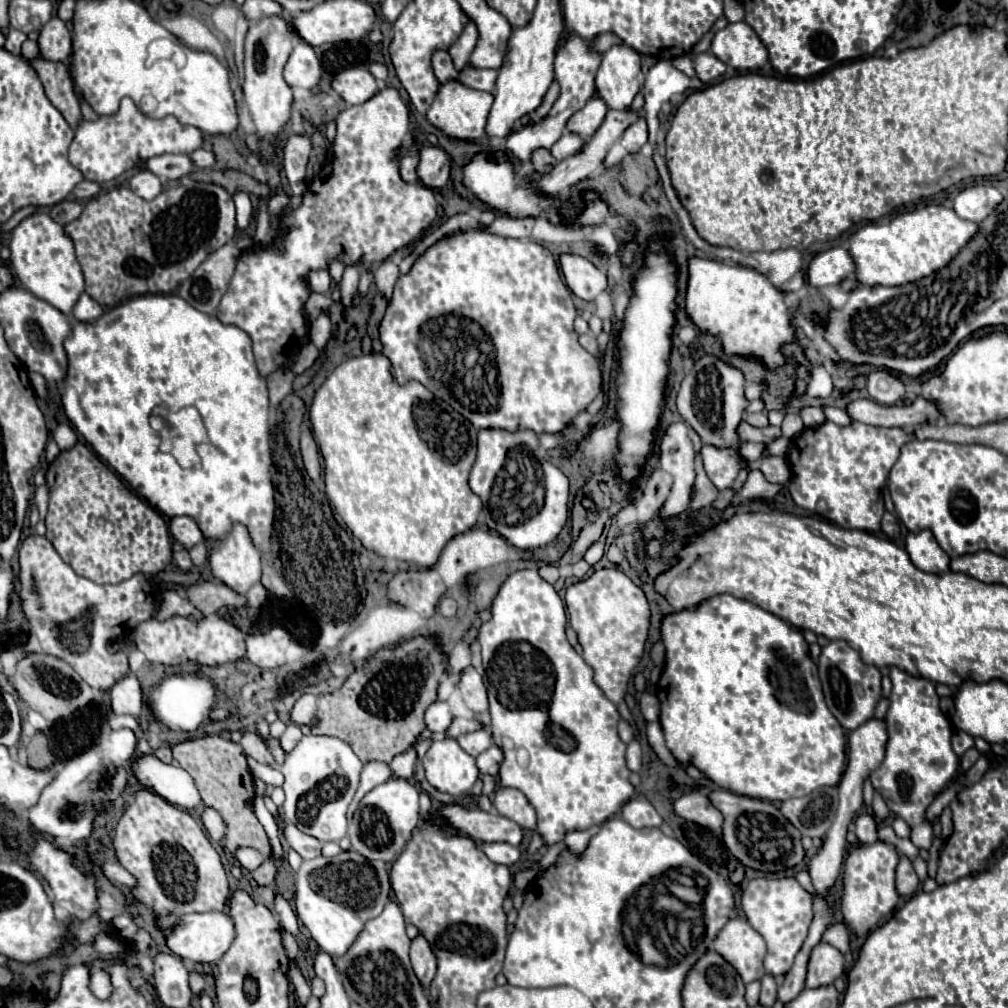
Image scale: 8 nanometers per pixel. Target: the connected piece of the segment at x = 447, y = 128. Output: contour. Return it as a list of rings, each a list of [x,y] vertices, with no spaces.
[[[450,81],[450,83],[440,85],[438,95],[436,95],[432,107],[428,109],[426,117],[432,125],[436,125],[440,131],[444,131],[452,139],[464,139],[464,141],[482,139],[482,137],[486,137],[486,121],[488,121],[493,100],[490,93],[466,87],[466,85],[456,83],[456,81]]]

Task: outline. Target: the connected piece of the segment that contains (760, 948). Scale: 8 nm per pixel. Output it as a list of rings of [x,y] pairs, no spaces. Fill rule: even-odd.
[[[730,919],[714,939],[714,949],[736,967],[744,983],[760,981],[764,977],[762,961],[766,957],[766,943],[746,919]]]

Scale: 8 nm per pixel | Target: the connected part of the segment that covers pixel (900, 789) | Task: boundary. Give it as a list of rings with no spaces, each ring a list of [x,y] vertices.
[[[898,667],[890,669],[890,679],[894,685],[886,713],[890,739],[886,745],[886,759],[880,769],[870,775],[870,781],[874,789],[884,797],[888,809],[908,821],[912,827],[912,843],[916,843],[920,849],[928,849],[932,845],[934,833],[932,825],[924,821],[926,807],[934,801],[942,787],[956,777],[960,763],[960,757],[952,751],[950,745],[954,727],[938,707],[940,699],[932,681],[908,675]]]

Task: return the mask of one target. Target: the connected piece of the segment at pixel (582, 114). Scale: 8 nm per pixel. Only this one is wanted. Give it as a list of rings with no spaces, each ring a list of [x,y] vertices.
[[[594,95],[580,111],[576,111],[568,119],[566,129],[570,133],[580,135],[582,139],[590,139],[600,127],[600,123],[604,121],[604,115],[606,115],[606,103],[598,95]]]

